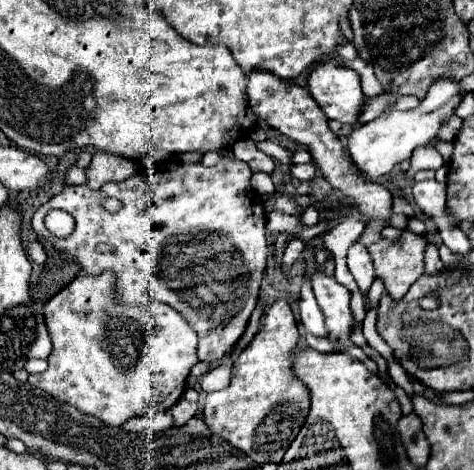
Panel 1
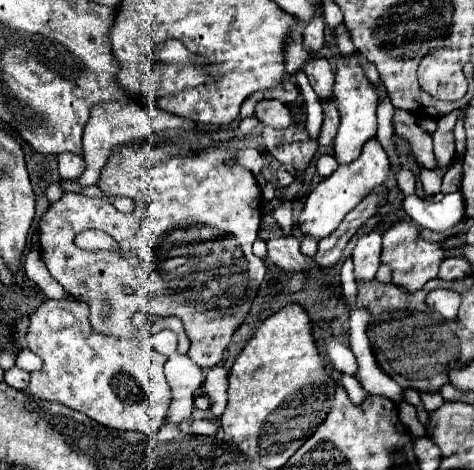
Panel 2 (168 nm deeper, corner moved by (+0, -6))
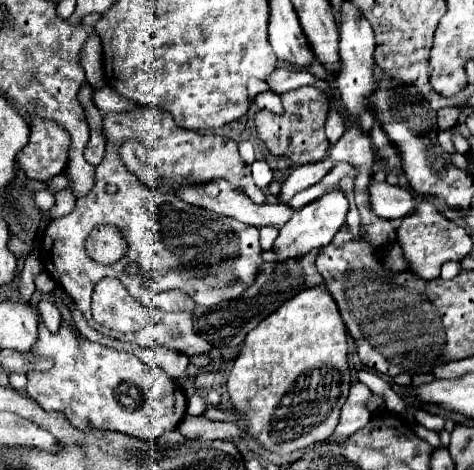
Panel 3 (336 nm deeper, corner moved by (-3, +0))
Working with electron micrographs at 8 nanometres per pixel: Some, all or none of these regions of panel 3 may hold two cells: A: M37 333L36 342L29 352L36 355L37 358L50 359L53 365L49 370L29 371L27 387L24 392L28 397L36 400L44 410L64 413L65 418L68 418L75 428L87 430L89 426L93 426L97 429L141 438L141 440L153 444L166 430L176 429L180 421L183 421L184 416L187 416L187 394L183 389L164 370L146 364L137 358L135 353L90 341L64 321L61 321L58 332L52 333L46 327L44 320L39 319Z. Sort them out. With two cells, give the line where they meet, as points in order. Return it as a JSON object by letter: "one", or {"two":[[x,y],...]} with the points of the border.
{"A":"one"}

